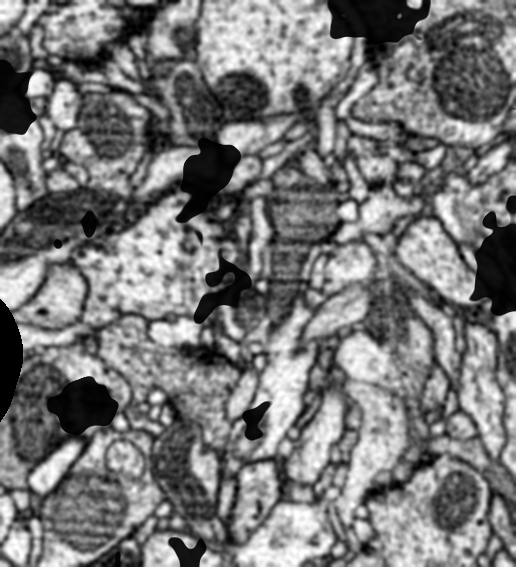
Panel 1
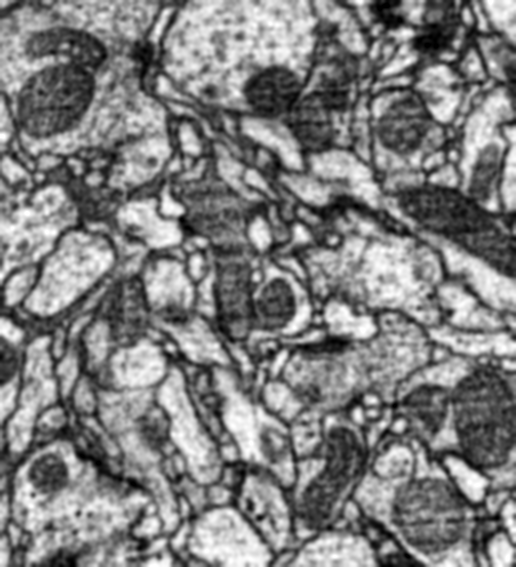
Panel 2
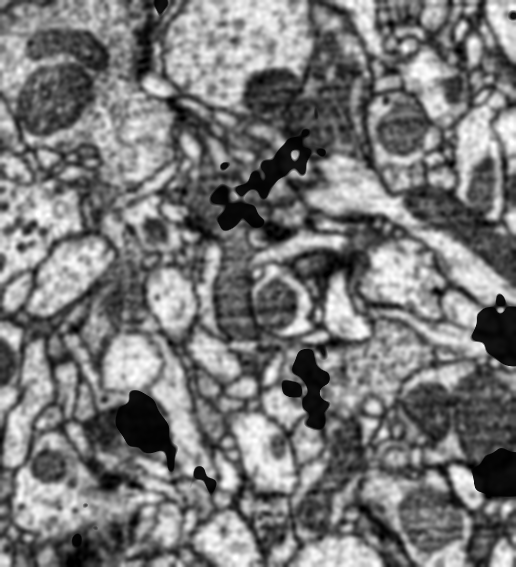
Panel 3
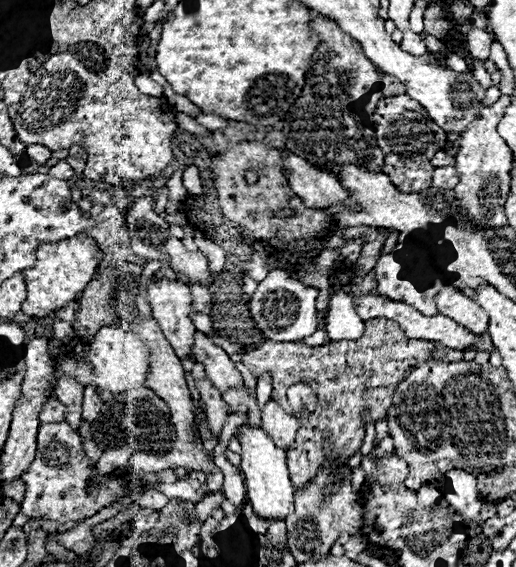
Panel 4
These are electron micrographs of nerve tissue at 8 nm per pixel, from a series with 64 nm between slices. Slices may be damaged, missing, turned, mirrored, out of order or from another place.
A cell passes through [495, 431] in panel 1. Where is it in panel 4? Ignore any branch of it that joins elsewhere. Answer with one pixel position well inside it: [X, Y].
[20, 449]

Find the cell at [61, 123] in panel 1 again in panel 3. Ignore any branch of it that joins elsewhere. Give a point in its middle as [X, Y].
[444, 90]

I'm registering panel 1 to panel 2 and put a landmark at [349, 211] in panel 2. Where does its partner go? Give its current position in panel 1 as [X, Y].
[167, 215]

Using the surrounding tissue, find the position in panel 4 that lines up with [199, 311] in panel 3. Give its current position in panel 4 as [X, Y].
[195, 312]

